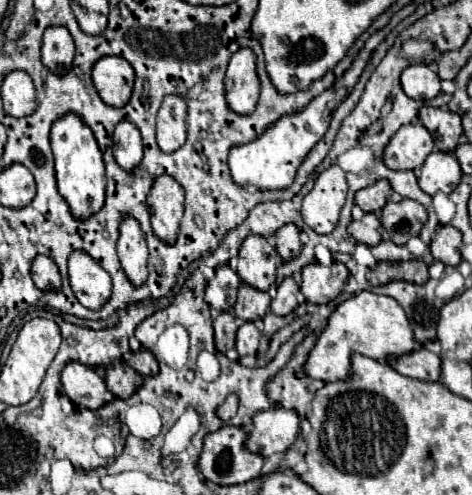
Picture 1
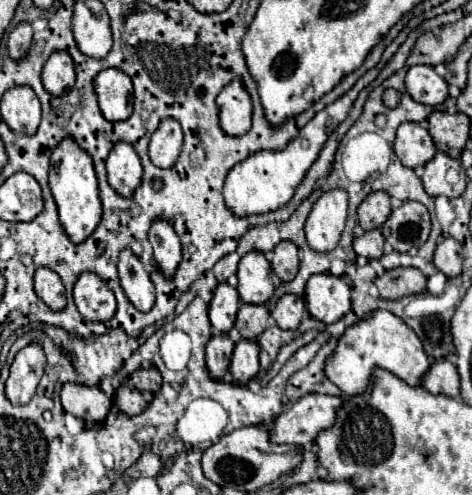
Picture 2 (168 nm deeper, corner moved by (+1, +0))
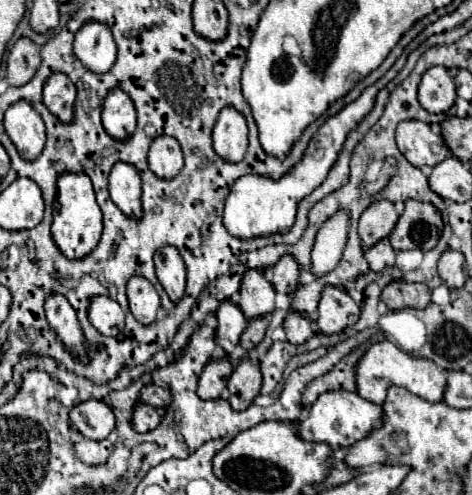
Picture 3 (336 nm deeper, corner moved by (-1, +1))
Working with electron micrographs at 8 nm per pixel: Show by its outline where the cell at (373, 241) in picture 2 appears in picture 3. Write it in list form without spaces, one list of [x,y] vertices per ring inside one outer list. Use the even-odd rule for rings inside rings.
[[[383,239],[375,247],[365,249],[365,259],[367,259],[371,271],[381,273],[383,269],[387,269],[395,263],[395,249],[391,249],[389,239]]]

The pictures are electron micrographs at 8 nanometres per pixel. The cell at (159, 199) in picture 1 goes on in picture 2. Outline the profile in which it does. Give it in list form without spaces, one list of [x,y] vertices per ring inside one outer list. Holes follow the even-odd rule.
[[[163,218],[153,220],[149,230],[149,242],[153,246],[153,258],[165,276],[171,276],[181,262],[181,240],[169,222]]]

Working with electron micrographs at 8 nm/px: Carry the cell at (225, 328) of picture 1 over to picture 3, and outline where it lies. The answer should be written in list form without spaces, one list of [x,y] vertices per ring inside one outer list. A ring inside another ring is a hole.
[[[223,357],[223,359],[211,359],[205,365],[203,375],[199,379],[197,395],[201,399],[221,397],[221,393],[225,391],[225,385],[227,385],[227,379],[229,379],[231,371],[233,371],[233,367],[231,367],[231,363],[229,363],[227,357]]]

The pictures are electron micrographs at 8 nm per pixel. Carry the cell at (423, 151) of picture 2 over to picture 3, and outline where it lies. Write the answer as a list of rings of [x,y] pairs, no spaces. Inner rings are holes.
[[[401,121],[397,125],[397,147],[405,155],[405,159],[415,167],[433,167],[449,155],[443,137],[439,133],[433,133],[431,127],[423,121]],[[433,143],[439,143],[443,147],[439,155],[433,155]]]

